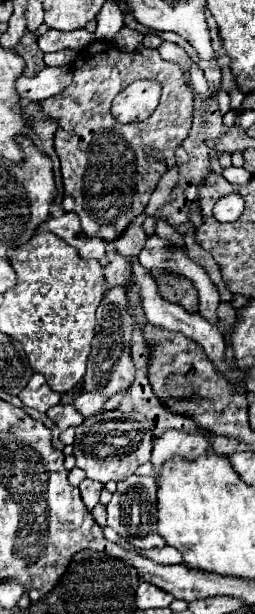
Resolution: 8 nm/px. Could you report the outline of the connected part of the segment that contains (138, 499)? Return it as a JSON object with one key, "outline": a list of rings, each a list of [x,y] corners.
{"outline":[[[132,474],[124,482],[118,484],[118,490],[108,504],[108,526],[114,528],[124,540],[128,540],[134,548],[150,550],[150,548],[164,548],[166,540],[156,530],[156,478],[152,476],[136,476]]]}

